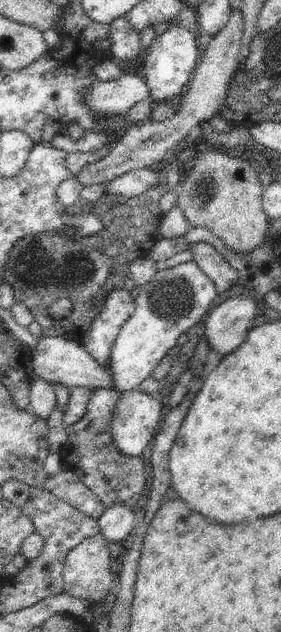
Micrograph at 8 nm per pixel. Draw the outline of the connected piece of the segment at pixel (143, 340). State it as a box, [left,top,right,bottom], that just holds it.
[110,259,215,394]

